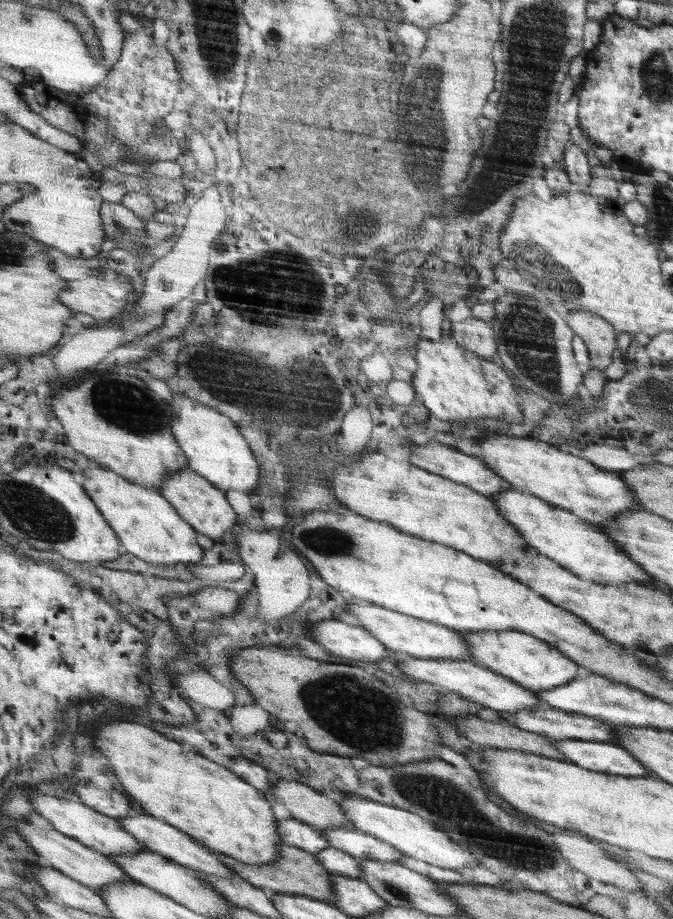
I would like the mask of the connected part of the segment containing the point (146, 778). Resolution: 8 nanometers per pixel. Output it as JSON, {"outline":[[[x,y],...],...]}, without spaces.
{"outline":[[[112,722],[112,724],[105,724],[100,726],[102,730],[98,730],[96,737],[94,738],[95,746],[98,746],[105,756],[109,758],[111,764],[115,768],[115,774],[119,778],[121,784],[124,786],[126,793],[130,794],[135,800],[140,802],[145,808],[146,812],[155,817],[167,820],[170,824],[180,828],[189,835],[192,835],[197,841],[202,841],[206,846],[209,846],[215,852],[226,854],[226,856],[232,856],[234,860],[240,860],[244,864],[272,864],[272,860],[278,858],[278,846],[280,845],[280,837],[278,837],[278,828],[276,828],[276,818],[272,814],[272,808],[270,808],[270,802],[264,798],[260,798],[260,792],[256,790],[254,785],[251,785],[249,781],[242,779],[230,770],[228,767],[221,766],[218,762],[206,758],[206,756],[200,755],[198,752],[192,752],[187,750],[182,744],[176,742],[176,740],[170,740],[168,736],[156,732],[148,726],[142,724],[134,724],[134,722]]]}

